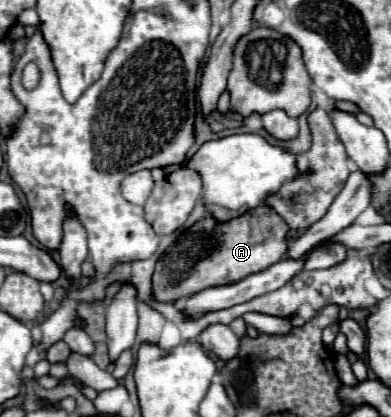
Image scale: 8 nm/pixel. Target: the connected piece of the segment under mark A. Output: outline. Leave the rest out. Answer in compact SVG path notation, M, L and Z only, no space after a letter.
M260 205L226 223L216 223L212 215L206 215L190 229L184 229L158 259L152 279L154 295L158 301L178 301L208 287L236 283L284 259L290 243L288 223L270 205Z

